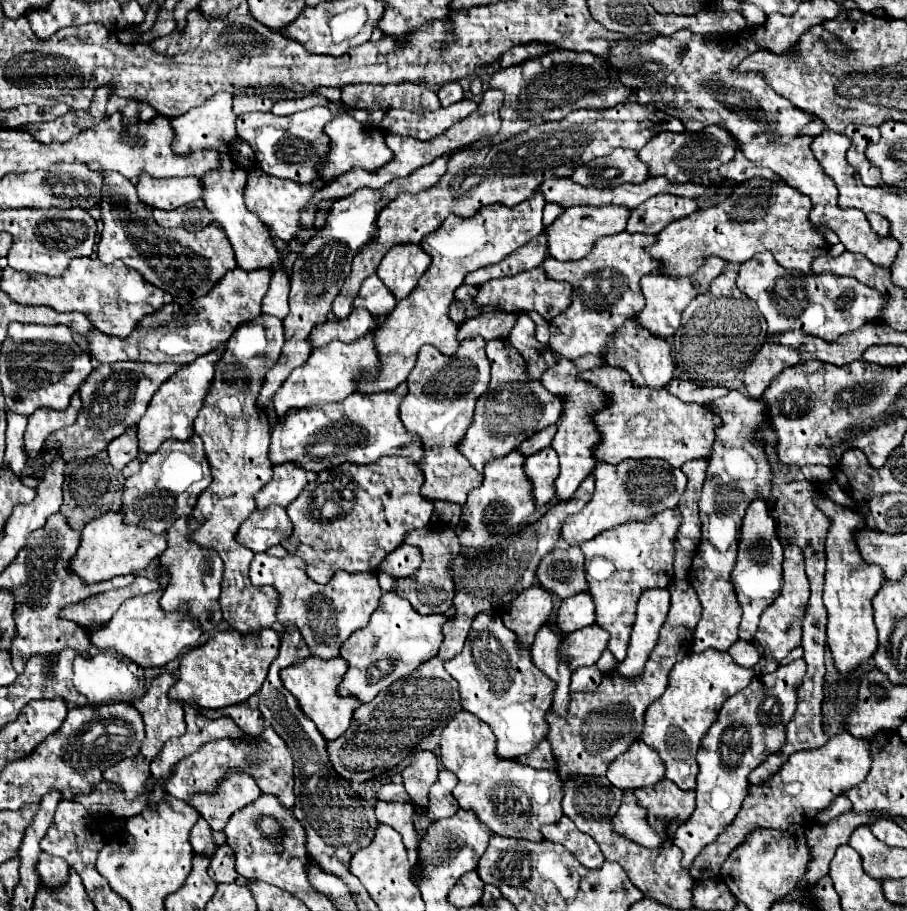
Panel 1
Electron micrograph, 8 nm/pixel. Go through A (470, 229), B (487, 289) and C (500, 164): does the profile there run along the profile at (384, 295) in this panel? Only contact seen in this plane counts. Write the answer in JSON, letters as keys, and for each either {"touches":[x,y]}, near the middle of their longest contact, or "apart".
{"A":{"touches":[391,310]},"B":"apart","C":{"touches":[359,289]}}

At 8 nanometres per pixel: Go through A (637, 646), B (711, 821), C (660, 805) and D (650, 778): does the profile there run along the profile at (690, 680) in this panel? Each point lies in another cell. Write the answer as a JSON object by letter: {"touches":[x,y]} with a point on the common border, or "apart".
{"A":"apart","B":{"touches":[711,726]},"C":{"touches":[677,785]},"D":{"touches":[657,753]}}

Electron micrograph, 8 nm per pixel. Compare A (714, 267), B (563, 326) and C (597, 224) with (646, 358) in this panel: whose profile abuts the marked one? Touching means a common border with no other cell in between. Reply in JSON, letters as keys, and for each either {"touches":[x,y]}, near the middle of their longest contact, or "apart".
{"A":{"touches":[648,331]},"B":{"touches":[612,333]},"C":"apart"}

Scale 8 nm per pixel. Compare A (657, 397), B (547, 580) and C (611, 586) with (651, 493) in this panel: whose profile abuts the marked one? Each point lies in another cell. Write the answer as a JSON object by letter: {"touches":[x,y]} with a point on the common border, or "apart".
{"A":{"touches":[640,459]},"B":{"touches":[572,545]},"C":{"touches":[627,521]}}

